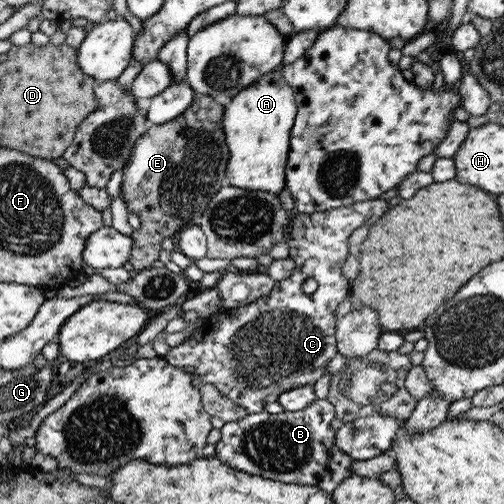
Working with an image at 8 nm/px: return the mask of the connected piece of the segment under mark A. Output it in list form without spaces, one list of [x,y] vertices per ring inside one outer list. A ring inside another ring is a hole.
[[[279,68],[264,74],[254,84],[232,96],[224,106],[223,130],[230,152],[225,171],[229,186],[279,196],[286,185],[285,170],[297,108],[294,92]]]

